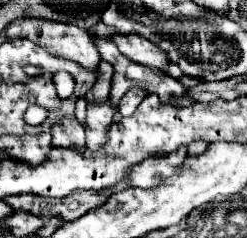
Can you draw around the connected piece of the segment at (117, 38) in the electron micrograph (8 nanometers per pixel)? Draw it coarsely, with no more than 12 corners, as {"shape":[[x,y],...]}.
{"shape":[[103,23],[91,33],[111,37],[123,55],[143,67],[165,71],[165,49],[137,33],[121,35]]}

